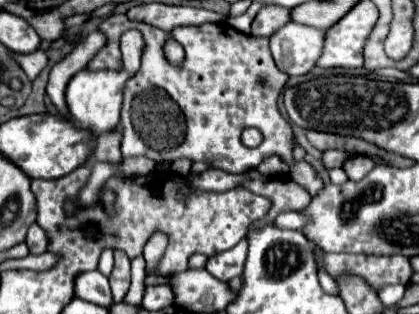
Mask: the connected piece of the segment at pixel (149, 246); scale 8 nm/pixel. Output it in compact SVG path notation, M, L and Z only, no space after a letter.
M154 232L152 238L148 238L148 242L144 246L144 258L146 258L146 272L150 276L158 276L154 266L160 264L160 258L164 256L166 246L168 246L168 234L164 234L164 232Z

